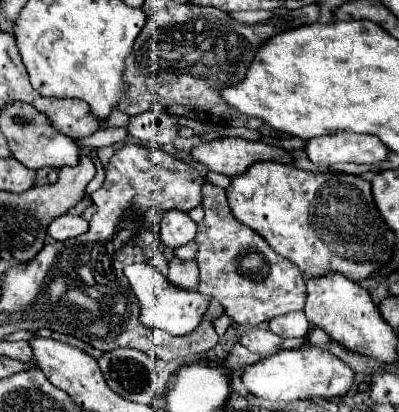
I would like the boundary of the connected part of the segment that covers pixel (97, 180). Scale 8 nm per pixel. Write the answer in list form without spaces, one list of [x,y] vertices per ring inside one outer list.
[[[91,150],[88,154],[96,167],[96,175],[91,179],[91,183],[87,185],[87,195],[93,193],[93,191],[95,191],[95,189],[97,189],[97,187],[99,187],[99,185],[105,180],[105,170],[98,158],[96,150]]]

